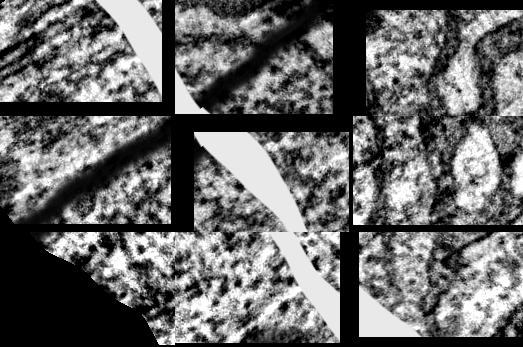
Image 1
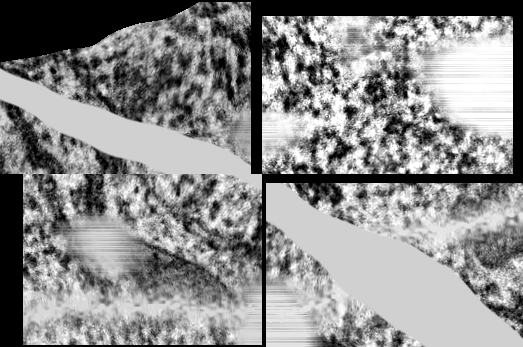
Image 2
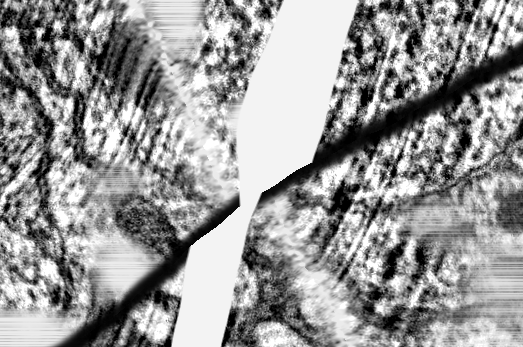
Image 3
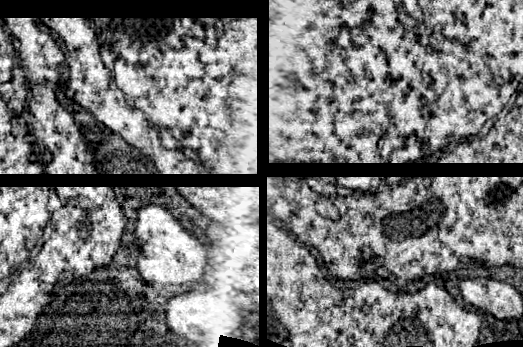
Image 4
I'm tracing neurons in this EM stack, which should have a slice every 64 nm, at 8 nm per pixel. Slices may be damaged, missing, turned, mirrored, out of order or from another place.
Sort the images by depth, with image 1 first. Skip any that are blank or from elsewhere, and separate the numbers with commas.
1, 3, 4, 2

